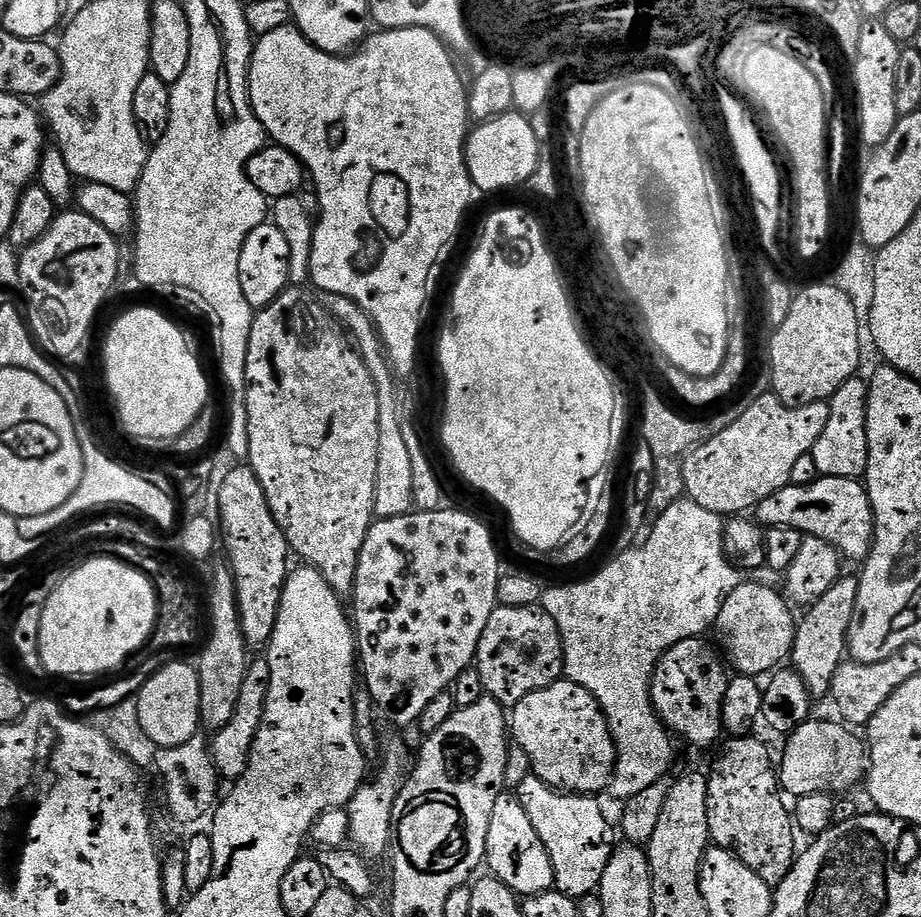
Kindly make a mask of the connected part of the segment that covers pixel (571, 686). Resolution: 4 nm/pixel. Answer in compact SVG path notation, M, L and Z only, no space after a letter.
M561 678L534 694L526 694L522 702L511 705L510 736L514 744L521 747L529 758L531 775L537 776L557 792L574 792L577 794L600 794L605 791L614 774L616 765L616 740L600 703L582 686L573 680Z

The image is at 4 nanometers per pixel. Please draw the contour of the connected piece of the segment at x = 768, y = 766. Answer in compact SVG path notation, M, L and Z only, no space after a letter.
M755 735L727 739L724 750L719 754L707 782L707 826L709 839L717 848L730 850L740 861L768 885L775 888L793 868L798 852L796 848L796 827L791 811L782 802L784 799L774 756L769 748Z

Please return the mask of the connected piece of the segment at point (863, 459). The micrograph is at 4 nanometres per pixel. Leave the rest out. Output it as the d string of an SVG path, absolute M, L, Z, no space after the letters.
M853 378L846 381L828 401L830 418L826 418L826 430L818 434L810 455L821 476L860 480L868 461L868 439L866 438L866 410L868 409L868 380Z

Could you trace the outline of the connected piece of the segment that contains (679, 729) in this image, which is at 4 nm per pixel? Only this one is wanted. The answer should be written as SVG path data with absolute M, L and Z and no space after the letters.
M697 638L678 642L661 658L656 672L652 675L652 704L656 708L656 713L660 715L660 721L669 733L677 737L680 735L692 748L708 748L724 732L722 702L726 698L730 672L721 653L719 651L716 653L706 641L707 639Z

